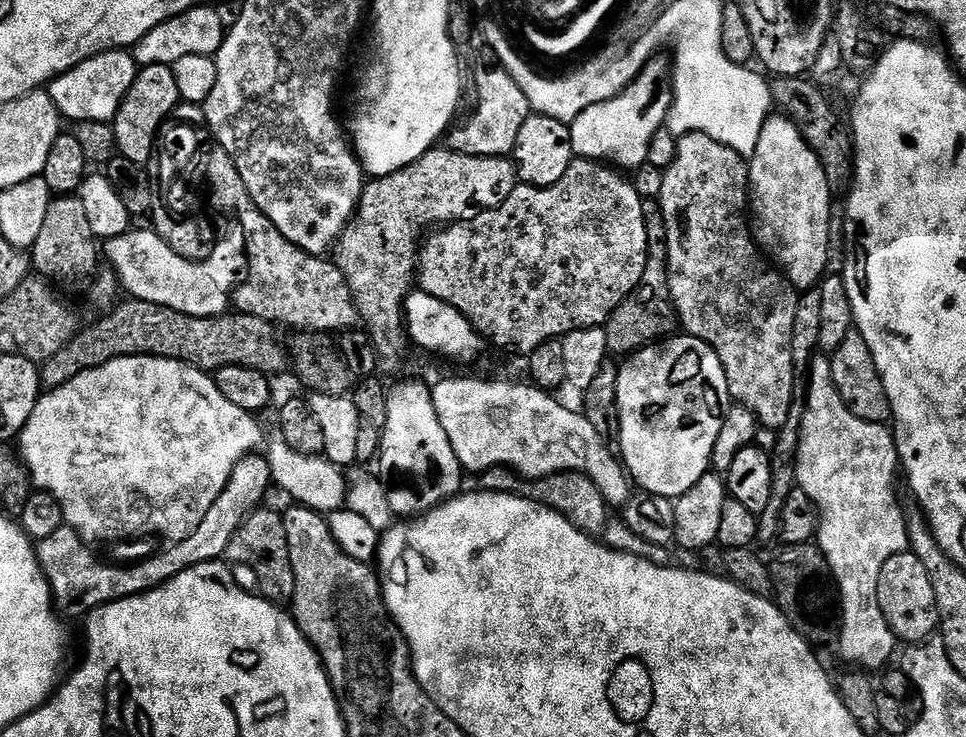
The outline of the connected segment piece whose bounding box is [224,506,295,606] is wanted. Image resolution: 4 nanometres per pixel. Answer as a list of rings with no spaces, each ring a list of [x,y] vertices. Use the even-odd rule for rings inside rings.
[[[262,506],[252,512],[235,532],[234,538],[230,538],[230,546],[224,556],[227,561],[234,560],[252,568],[257,591],[265,600],[281,606],[291,605],[295,589],[294,570],[290,563],[284,518],[279,511]]]

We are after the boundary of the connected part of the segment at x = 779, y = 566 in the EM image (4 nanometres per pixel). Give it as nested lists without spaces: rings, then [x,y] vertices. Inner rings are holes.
[[[815,543],[784,544],[770,556],[774,603],[792,624],[792,629],[813,646],[828,644],[840,635],[838,589],[824,553]]]

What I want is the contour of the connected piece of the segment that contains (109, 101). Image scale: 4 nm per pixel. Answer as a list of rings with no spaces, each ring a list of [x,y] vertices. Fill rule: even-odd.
[[[131,51],[100,52],[69,72],[63,72],[47,85],[46,90],[65,121],[109,123],[115,121],[130,86],[134,86],[137,71],[138,65]]]

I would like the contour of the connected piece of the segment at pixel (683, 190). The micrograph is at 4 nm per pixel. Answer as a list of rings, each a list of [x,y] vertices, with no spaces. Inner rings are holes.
[[[687,132],[685,136],[679,137],[676,141],[676,157],[669,168],[663,169],[664,181],[662,182],[662,192],[659,196],[660,209],[666,218],[666,230],[668,231],[668,281],[670,282],[670,294],[676,307],[678,324],[687,335],[698,338],[706,342],[718,354],[718,362],[726,370],[726,382],[728,383],[729,397],[735,403],[746,406],[753,412],[757,421],[765,429],[779,430],[790,418],[790,410],[796,396],[796,383],[798,377],[794,358],[790,354],[790,338],[794,334],[794,310],[798,303],[797,289],[784,277],[784,273],[779,268],[773,266],[760,251],[757,243],[752,238],[750,227],[750,185],[748,182],[749,161],[730,146],[718,142],[701,132]]]

